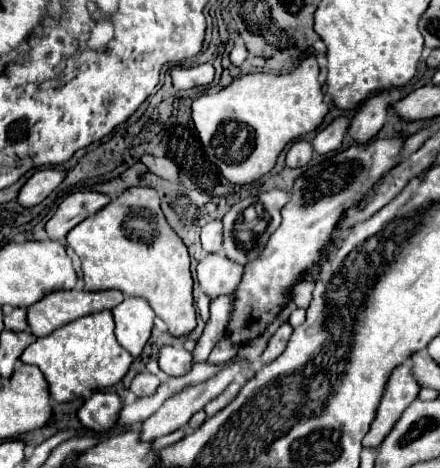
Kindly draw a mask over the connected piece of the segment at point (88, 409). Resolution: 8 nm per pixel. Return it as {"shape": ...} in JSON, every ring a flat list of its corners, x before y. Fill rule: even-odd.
{"shape":[[94,392,90,400,78,410,80,422,94,432,108,432,116,428,116,420,122,408,122,398,114,392]]}

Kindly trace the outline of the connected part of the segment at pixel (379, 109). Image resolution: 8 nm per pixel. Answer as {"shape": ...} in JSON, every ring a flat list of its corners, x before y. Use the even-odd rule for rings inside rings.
{"shape":[[386,92,370,98,360,108,360,112,350,120,350,126,348,126,350,138,356,140,358,144,370,142,378,134,378,130,382,128,388,108,390,108,390,96]]}

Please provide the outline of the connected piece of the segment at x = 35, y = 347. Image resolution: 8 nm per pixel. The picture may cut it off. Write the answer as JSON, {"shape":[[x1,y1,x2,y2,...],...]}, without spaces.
{"shape":[[110,310,78,318,76,322,70,322,44,338,38,338,24,350,20,360,40,368,56,402,72,402,86,390,110,388,122,380,132,364,132,356,116,342,114,318]]}

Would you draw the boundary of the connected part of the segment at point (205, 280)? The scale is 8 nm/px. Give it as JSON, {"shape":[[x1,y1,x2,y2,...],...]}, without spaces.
{"shape":[[208,254,198,264,198,284,212,300,222,294,232,294,244,274,244,268,224,254]]}

